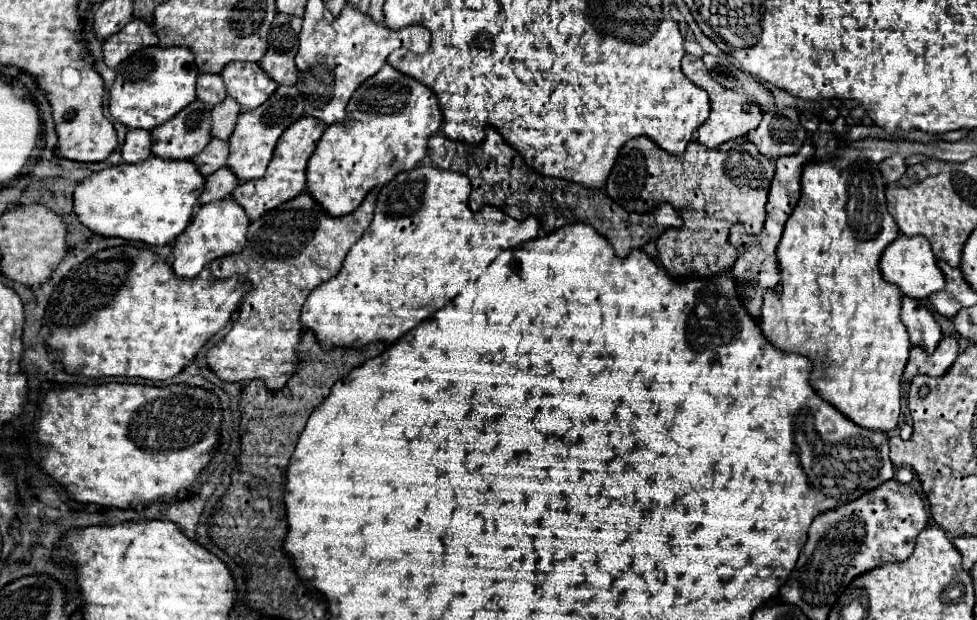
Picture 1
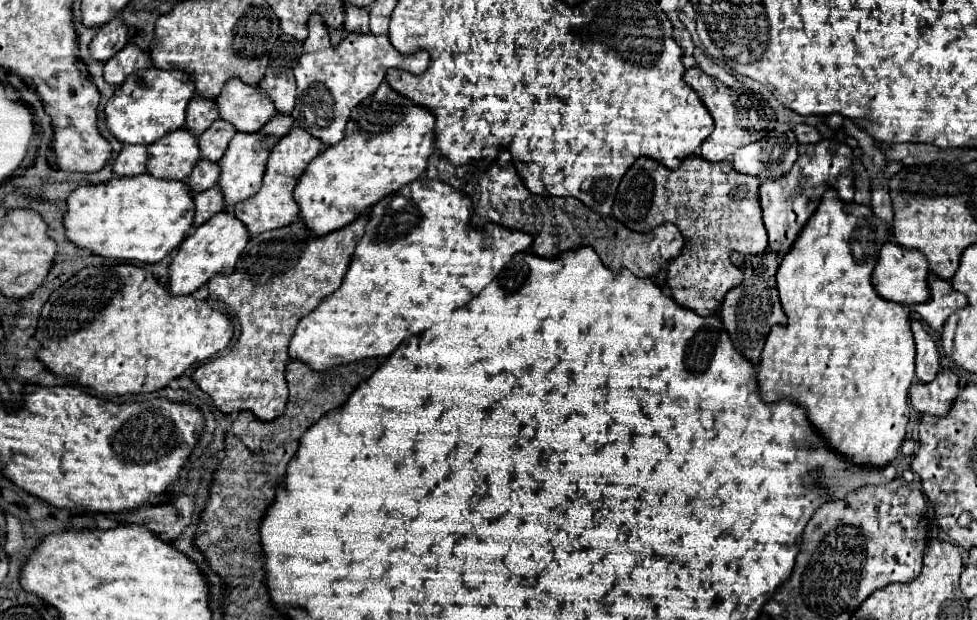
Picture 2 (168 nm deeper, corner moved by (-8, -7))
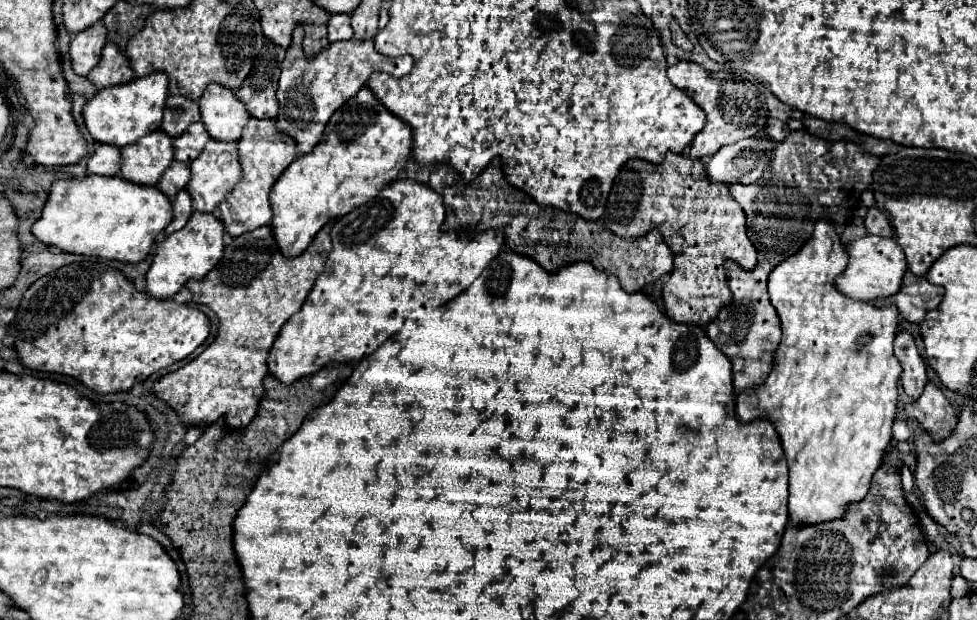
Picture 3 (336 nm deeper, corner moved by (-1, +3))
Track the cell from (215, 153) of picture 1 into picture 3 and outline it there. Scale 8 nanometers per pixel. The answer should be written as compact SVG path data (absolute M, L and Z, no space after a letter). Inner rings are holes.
M174 161L174 165L170 165L170 169L166 169L166 173L162 175L162 181L158 181L158 187L164 189L164 193L174 199L178 191L182 191L190 181L190 165L182 163L182 161Z

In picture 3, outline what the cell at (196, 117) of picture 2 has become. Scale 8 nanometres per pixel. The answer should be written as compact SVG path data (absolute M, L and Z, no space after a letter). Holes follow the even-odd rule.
M170 95L166 101L166 113L162 119L162 131L172 137L180 137L188 125L200 119L200 107L196 101L190 101L182 95Z

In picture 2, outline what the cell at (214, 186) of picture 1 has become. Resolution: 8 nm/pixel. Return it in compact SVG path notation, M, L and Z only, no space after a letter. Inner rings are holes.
M211 187L207 191L197 193L193 197L193 201L195 201L195 221L193 221L195 227L203 225L209 217L213 217L215 213L223 211L221 209L223 207L223 197L221 197L221 193L219 193L217 187Z

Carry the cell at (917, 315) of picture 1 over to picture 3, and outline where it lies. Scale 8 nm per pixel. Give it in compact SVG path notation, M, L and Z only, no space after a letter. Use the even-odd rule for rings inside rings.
M900 331L894 339L894 355L898 357L900 365L902 365L902 377L900 383L904 387L904 391L916 399L922 395L922 389L928 381L926 375L926 363L916 347L916 339L912 333L908 331Z

